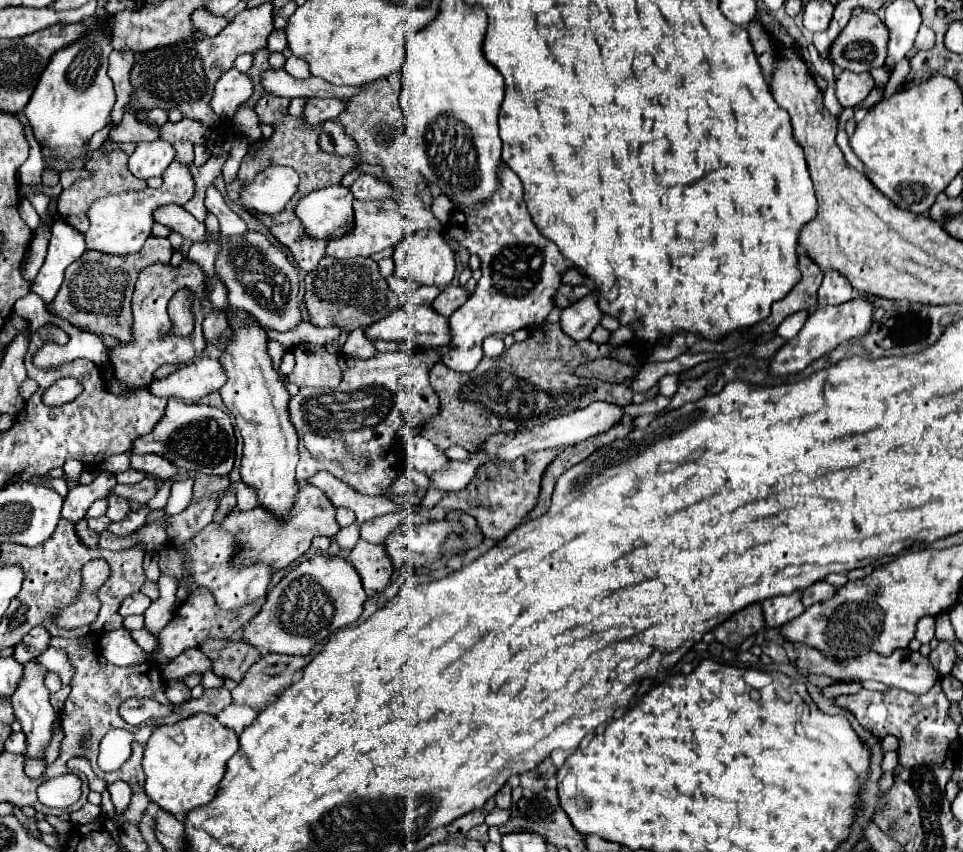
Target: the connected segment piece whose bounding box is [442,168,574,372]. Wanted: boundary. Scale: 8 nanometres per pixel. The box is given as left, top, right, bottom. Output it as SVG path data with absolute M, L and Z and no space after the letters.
M502 168L498 172L500 188L496 190L494 198L486 202L486 206L478 206L478 210L466 210L466 208L454 208L452 218L448 222L448 232L452 238L460 240L472 254L478 254L482 258L482 278L476 284L474 294L468 298L460 310L456 310L450 316L450 328L452 328L452 346L454 350L442 356L442 362L454 370L454 372L472 372L480 360L482 360L482 340L492 334L512 334L514 330L528 328L528 326L540 326L546 316L554 308L554 296L558 288L562 286L562 274L568 268L574 268L572 262L568 262L558 246L542 236L532 222L526 204L522 200L522 182L520 178L510 170Z

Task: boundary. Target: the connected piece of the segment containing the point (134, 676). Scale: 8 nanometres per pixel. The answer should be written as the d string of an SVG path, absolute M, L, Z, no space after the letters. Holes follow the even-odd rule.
M52 638L52 646L60 646L68 652L70 656L70 662L74 664L76 668L76 674L72 678L72 692L70 696L66 698L64 702L64 708L60 712L60 726L64 730L64 738L62 738L62 744L60 744L60 756L46 766L46 772L44 776L38 780L44 782L48 778L54 778L54 776L60 776L66 772L66 762L70 758L76 758L76 756L86 756L86 754L92 754L92 750L98 750L98 744L102 740L102 736L110 730L110 728L124 728L124 730L136 730L132 726L128 726L120 714L118 714L118 708L122 702L130 700L130 698L154 698L154 700L160 700L164 704L168 704L170 700L166 698L164 694L164 680L160 676L160 668L150 660L150 662L144 662L144 664L138 664L138 666L114 666L110 662L106 662L106 658L102 658L102 654L98 654L98 648L86 648L82 650L78 646L82 638L74 638L74 640L66 640L66 638ZM90 730L92 732L92 738L90 738L90 750L84 750L78 740L80 736Z

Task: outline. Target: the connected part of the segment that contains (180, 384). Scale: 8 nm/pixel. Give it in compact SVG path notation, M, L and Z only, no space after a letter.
M200 356L186 368L176 370L164 380L154 380L150 384L150 392L162 398L184 398L184 400L200 400L216 390L220 390L226 382L226 370L220 360L210 356Z

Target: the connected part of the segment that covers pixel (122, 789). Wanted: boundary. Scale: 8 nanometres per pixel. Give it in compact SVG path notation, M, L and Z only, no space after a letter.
M114 782L108 786L110 794L112 794L112 802L116 806L116 816L122 816L128 806L130 806L130 796L132 796L132 790L126 782Z

